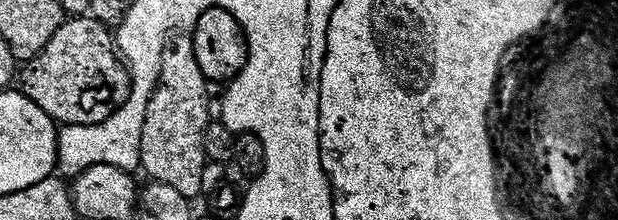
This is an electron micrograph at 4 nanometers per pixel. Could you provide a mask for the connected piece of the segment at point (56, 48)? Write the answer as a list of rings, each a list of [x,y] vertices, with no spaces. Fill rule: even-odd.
[[[70,16],[52,40],[21,67],[21,93],[31,98],[55,123],[68,126],[100,124],[130,95],[130,72],[122,61],[111,27],[89,16]]]

